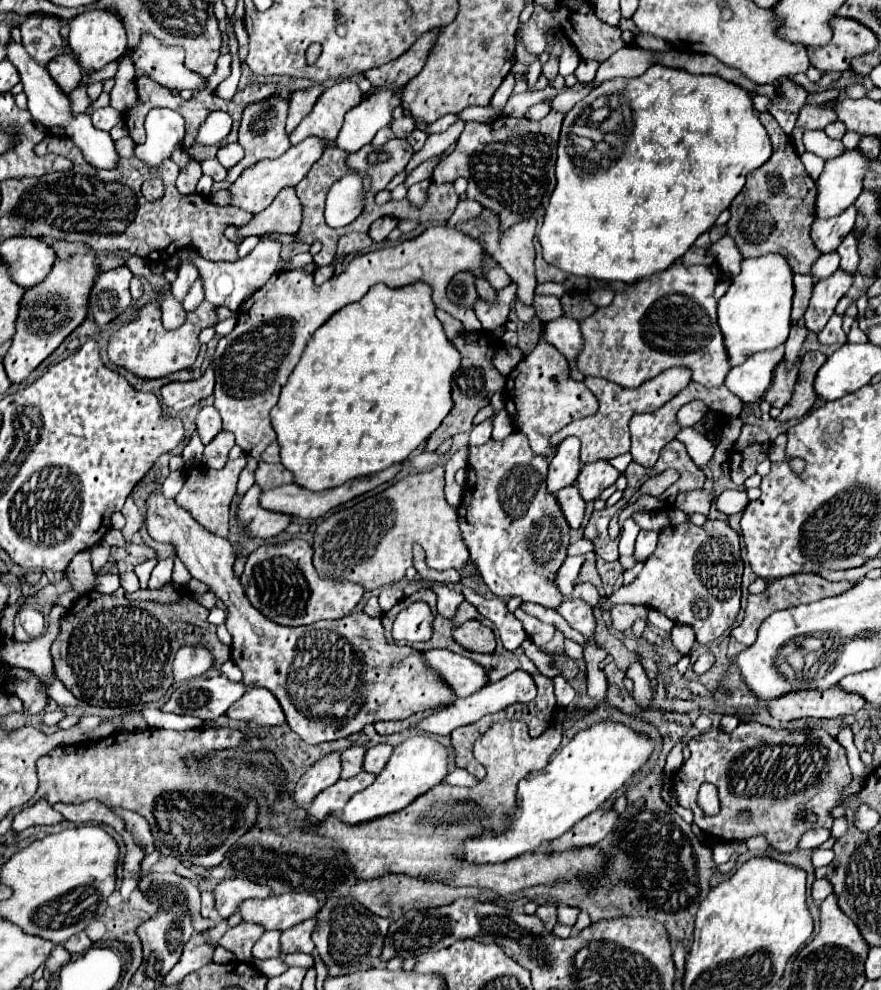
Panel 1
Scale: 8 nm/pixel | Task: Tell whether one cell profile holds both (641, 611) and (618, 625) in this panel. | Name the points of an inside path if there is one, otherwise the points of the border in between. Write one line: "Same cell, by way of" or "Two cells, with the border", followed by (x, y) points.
Same cell, by way of (629, 617)

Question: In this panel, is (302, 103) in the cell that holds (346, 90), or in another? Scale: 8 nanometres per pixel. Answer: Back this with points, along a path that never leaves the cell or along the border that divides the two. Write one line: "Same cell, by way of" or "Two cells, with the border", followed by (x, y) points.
Two cells, with the border (290, 134), (299, 126), (299, 123), (311, 112), (311, 109), (313, 109), (313, 107), (315, 106), (317, 99), (323, 94), (324, 91)

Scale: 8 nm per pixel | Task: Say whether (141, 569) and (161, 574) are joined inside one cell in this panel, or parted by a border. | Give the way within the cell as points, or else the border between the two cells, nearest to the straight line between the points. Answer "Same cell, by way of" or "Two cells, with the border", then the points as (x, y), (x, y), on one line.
Two cells, with the border (148, 586), (151, 571), (157, 566), (158, 560)

